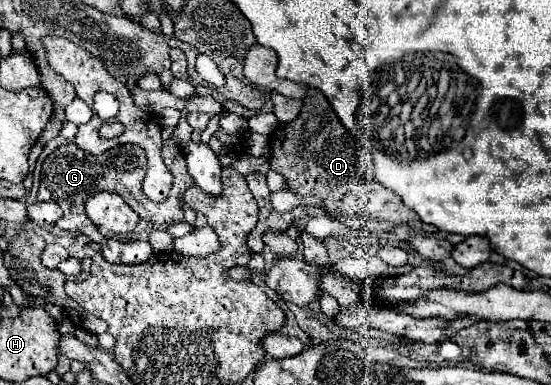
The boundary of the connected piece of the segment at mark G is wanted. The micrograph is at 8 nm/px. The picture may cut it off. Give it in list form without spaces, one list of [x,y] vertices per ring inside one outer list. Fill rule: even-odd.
[[[172,140],[164,142],[164,154],[166,154],[168,168],[172,168],[172,178],[174,178],[172,180],[172,190],[170,190],[168,198],[164,200],[164,204],[162,202],[152,202],[152,200],[146,198],[146,194],[142,194],[142,180],[144,180],[144,174],[146,174],[146,154],[144,154],[144,150],[138,150],[138,146],[118,146],[114,150],[108,150],[106,154],[92,156],[92,154],[82,152],[76,144],[62,144],[46,158],[46,162],[42,166],[42,182],[40,182],[38,200],[40,202],[56,202],[62,208],[64,214],[56,222],[58,228],[86,232],[98,244],[102,244],[102,236],[100,236],[98,228],[84,214],[86,198],[94,196],[96,192],[116,190],[126,202],[130,202],[132,210],[144,220],[150,220],[150,222],[156,222],[156,224],[182,222],[184,212],[182,212],[180,196],[186,192],[186,188],[192,186],[192,178],[186,170],[184,152]]]

